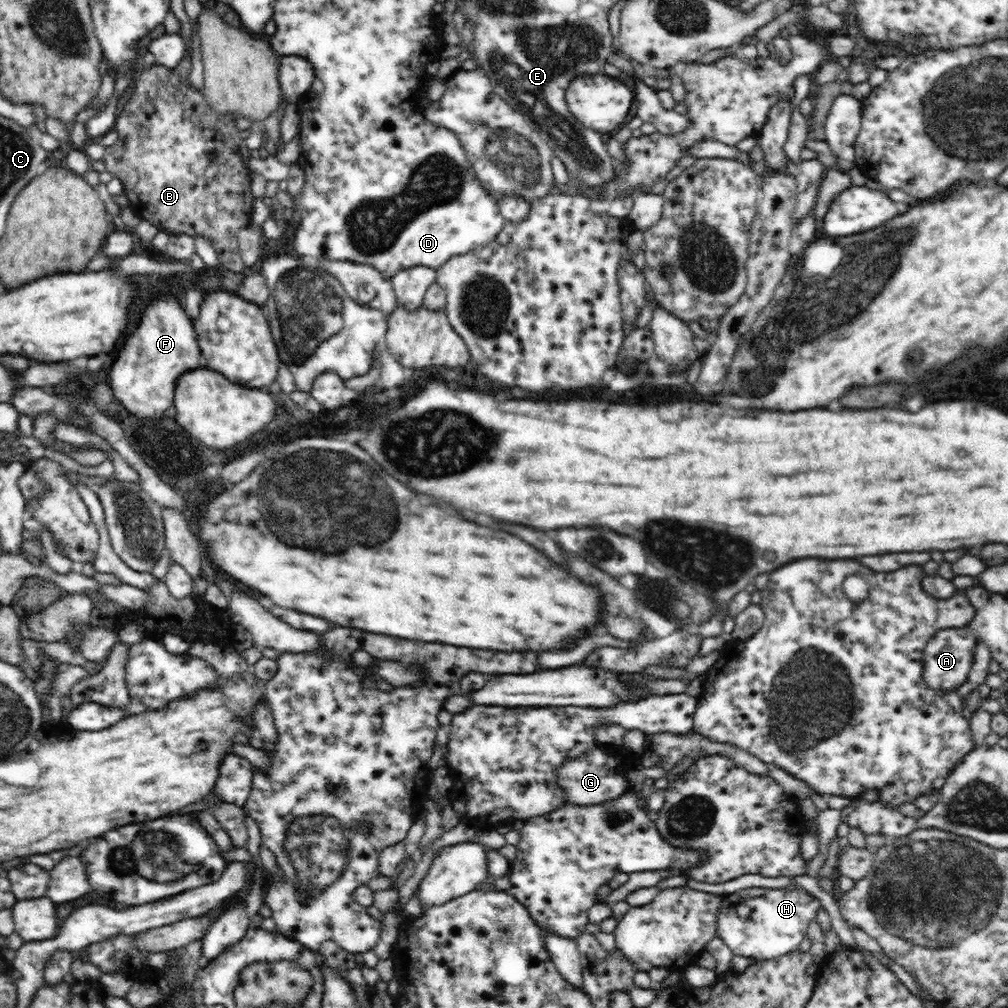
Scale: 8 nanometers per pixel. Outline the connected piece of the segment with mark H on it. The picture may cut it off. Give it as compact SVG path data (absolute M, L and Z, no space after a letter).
M803 888L742 889L723 896L721 911L717 916L716 937L722 939L733 954L751 960L768 961L780 958L799 948L820 907L820 901Z

